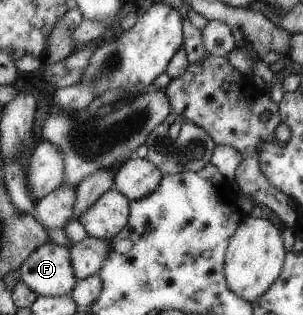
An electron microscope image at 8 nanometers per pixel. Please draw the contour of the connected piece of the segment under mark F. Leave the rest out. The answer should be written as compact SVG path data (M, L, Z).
M49 239L23 260L17 276L31 292L43 296L70 294L76 283L68 248Z

